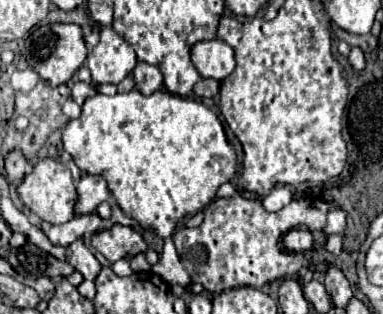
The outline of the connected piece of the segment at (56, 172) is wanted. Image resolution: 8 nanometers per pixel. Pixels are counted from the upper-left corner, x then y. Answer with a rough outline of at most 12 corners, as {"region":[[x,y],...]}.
{"region":[[43,158],[17,194],[49,224],[75,216],[67,166]]}

